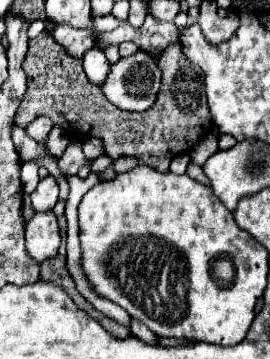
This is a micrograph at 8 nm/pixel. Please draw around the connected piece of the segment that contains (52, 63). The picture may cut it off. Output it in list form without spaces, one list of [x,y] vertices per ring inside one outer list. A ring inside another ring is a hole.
[[[40,34],[28,42],[24,60],[28,92],[16,112],[16,124],[26,128],[36,116],[44,114],[70,136],[82,136],[84,132],[86,136],[100,138],[112,162],[122,156],[134,156],[140,166],[168,172],[168,164],[174,156],[190,152],[198,140],[210,132],[212,118],[208,104],[204,102],[202,72],[182,54],[180,44],[170,44],[162,52],[158,64],[164,66],[164,80],[154,106],[144,112],[120,110],[104,98],[100,88],[88,84],[82,60],[68,56],[50,34]]]

